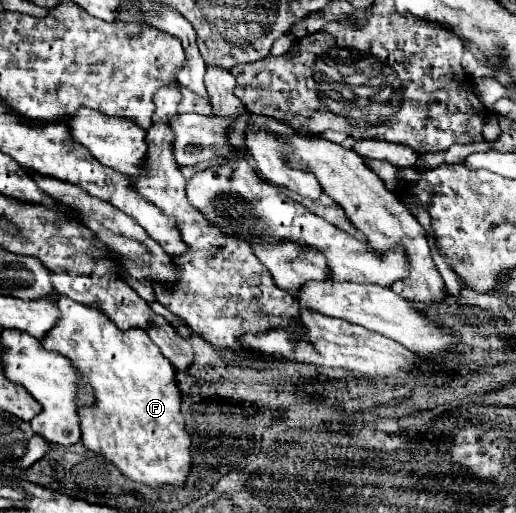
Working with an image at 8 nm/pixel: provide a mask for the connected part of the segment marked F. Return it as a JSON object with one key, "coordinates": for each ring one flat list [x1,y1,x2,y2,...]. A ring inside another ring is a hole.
{"coordinates":[[60,296,60,324,40,344,48,350,54,350,68,360,72,360,88,384,94,388,96,406,94,408,82,408,80,410,80,428,82,428,82,444,96,454,102,454,106,460,110,460,128,480,146,484,146,486,184,486,186,478,192,468,192,438,186,432,186,422,180,412,180,398,182,392,174,378,174,368,168,362,168,358,160,352,160,348,150,340,146,332,140,330,128,330,120,332,104,312,98,312,98,308,78,304,74,300,68,300,66,296]]}

